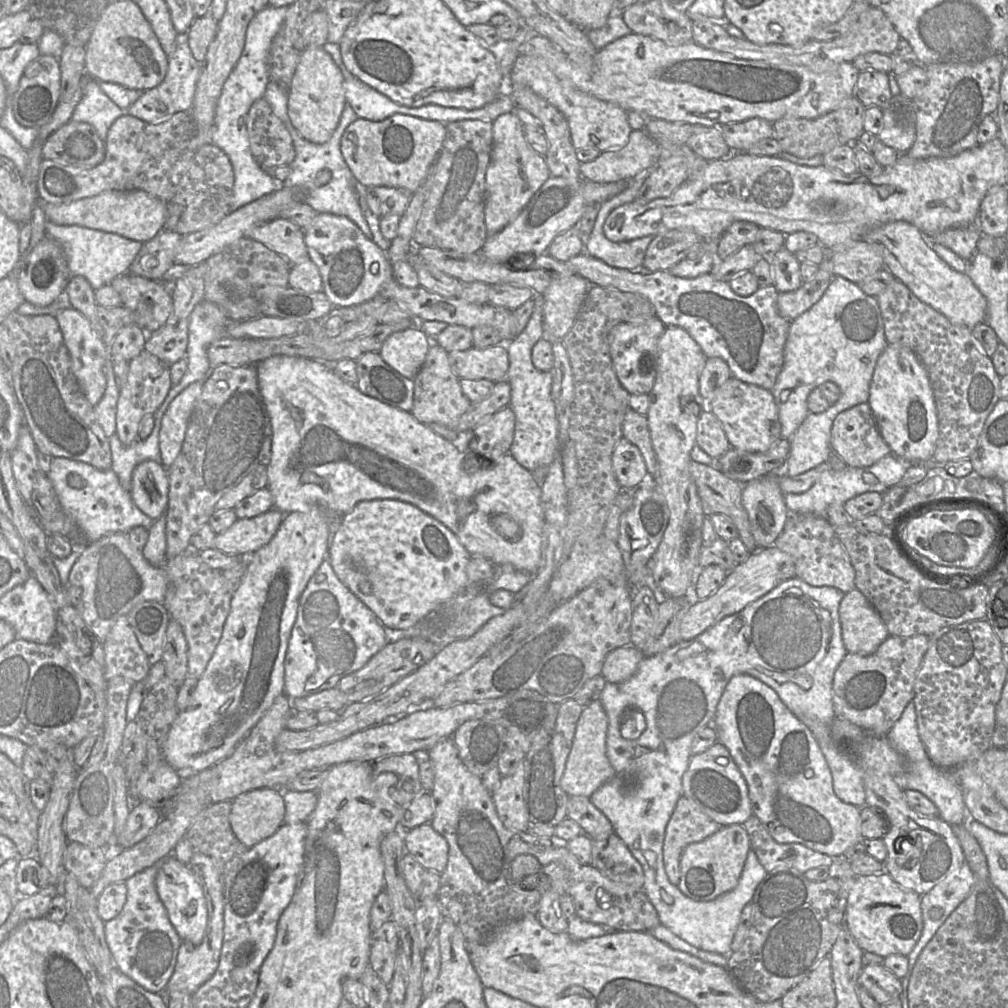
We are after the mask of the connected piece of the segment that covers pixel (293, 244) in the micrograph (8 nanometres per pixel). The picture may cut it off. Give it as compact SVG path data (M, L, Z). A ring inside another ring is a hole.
M277 217L253 227L246 236L263 243L284 257L291 265L310 260L304 239L304 229L292 221Z

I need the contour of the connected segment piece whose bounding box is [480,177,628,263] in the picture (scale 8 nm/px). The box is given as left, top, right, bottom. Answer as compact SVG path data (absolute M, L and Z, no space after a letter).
M550 177L532 196L522 211L498 233L488 236L481 253L490 261L506 263L519 255L546 253L552 241L562 232L578 225L587 205L601 204L621 193L628 180L596 183L586 179Z

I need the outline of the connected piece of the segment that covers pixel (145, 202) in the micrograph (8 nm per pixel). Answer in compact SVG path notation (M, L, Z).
M110 190L64 204L41 202L41 206L46 219L57 225L78 225L118 234L141 243L155 238L162 231L167 218L167 203L143 190Z

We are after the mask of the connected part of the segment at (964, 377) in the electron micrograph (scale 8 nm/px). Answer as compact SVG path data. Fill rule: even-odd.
M894 278L876 297L887 344L908 347L926 369L938 422L932 460L946 465L969 459L976 449L989 413L1000 399L1000 378L991 357L981 349L971 329L952 324L943 314L920 301Z

